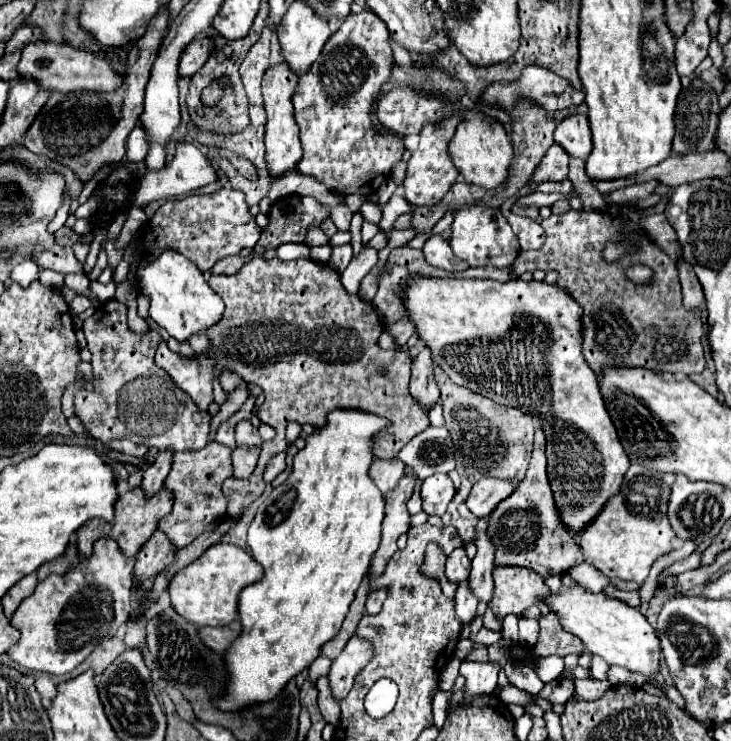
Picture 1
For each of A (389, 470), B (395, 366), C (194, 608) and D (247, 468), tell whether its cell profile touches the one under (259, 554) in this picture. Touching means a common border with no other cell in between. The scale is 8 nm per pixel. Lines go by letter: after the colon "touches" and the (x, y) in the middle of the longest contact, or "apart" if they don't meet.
A: touches (373, 479)
B: touches (365, 411)
C: touches (250, 583)
D: apart

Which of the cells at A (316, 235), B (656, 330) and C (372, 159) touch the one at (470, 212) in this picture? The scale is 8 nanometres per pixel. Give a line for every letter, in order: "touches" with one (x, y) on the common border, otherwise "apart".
A: apart
B: touches (515, 258)
C: apart

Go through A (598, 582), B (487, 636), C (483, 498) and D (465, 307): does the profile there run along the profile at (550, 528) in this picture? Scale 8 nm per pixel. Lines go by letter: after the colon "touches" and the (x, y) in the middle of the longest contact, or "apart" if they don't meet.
A: touches (576, 565)
B: apart
C: touches (501, 500)
D: touches (549, 481)

